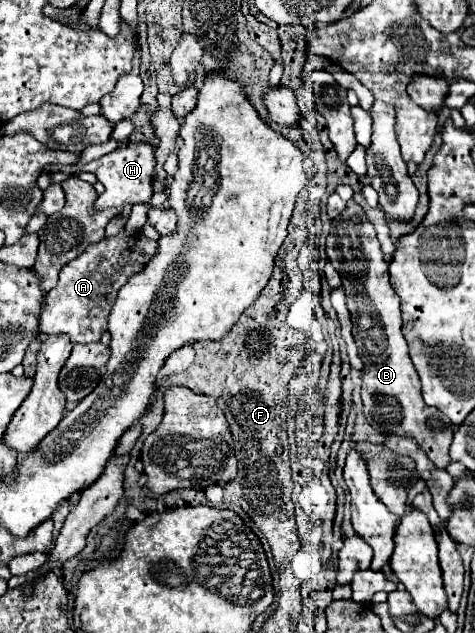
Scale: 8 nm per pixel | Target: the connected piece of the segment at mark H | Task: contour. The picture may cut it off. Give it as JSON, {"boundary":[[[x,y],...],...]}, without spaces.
{"boundary":[[[127,143],[125,147],[119,147],[87,165],[49,165],[43,172],[61,171],[67,174],[91,172],[97,175],[97,179],[103,183],[105,191],[97,197],[95,207],[109,209],[109,207],[123,207],[125,203],[147,203],[153,195],[153,177],[155,177],[155,145],[151,143]]]}

